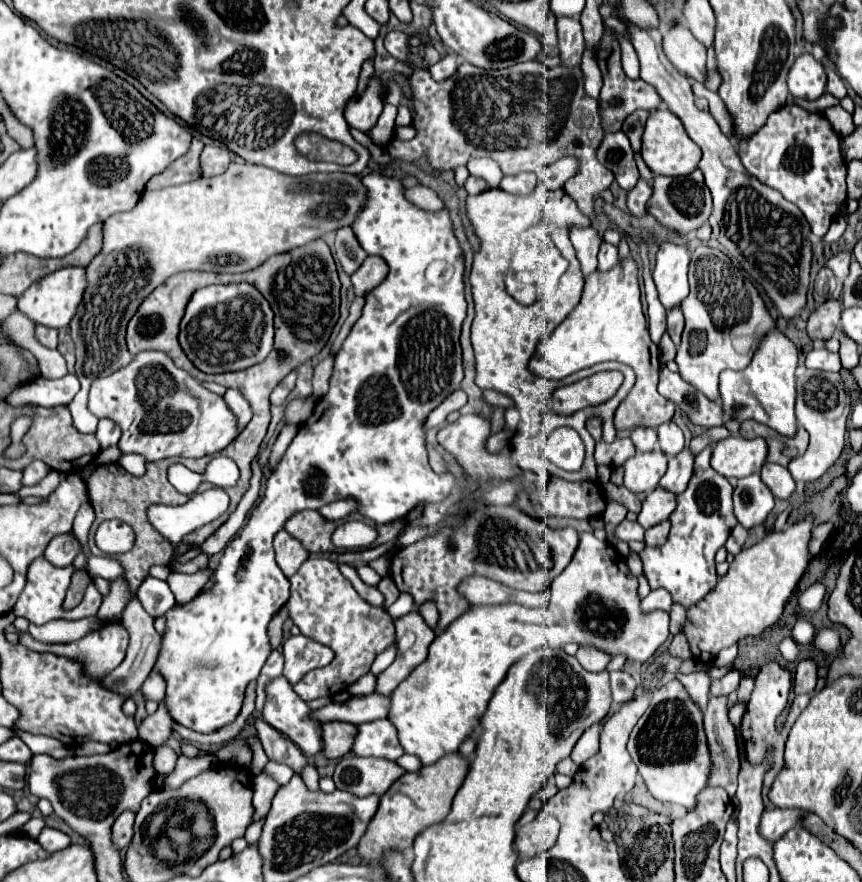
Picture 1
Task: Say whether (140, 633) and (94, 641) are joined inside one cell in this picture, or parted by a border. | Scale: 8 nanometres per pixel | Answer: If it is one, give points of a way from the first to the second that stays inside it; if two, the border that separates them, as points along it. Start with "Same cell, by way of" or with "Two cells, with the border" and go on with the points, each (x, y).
Two cells, with the border (100, 681), (109, 672), (118, 668), (125, 659), (130, 636), (125, 626), (121, 624), (121, 621)

